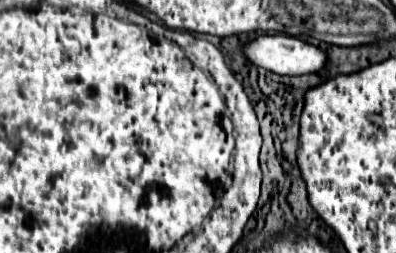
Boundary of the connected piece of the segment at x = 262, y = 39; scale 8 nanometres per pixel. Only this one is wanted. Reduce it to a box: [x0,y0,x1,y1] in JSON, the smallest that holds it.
[244,35,328,75]

